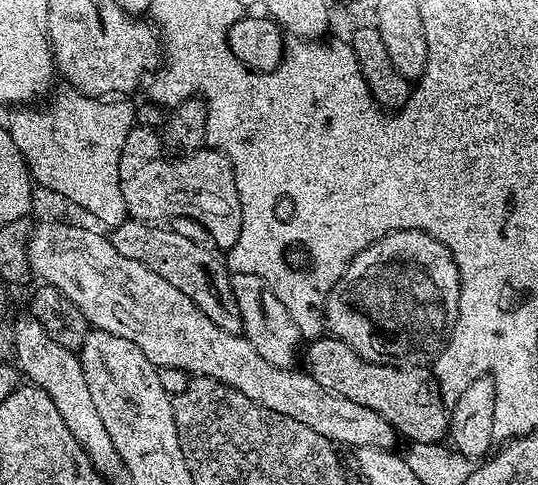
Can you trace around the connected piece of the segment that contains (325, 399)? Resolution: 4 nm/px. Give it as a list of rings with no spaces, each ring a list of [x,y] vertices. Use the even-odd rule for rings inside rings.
[[[37,222],[35,226],[33,226],[32,236],[28,238],[28,260],[32,266],[33,276],[35,276],[37,280],[40,279],[39,282],[41,284],[66,293],[66,297],[70,297],[70,301],[74,301],[74,305],[78,305],[78,309],[82,309],[86,321],[95,328],[95,330],[114,333],[118,337],[126,337],[126,341],[130,341],[138,349],[142,349],[142,353],[146,353],[148,362],[153,363],[156,368],[173,367],[174,369],[187,372],[188,375],[192,377],[203,377],[205,379],[213,379],[219,383],[225,383],[226,386],[232,387],[238,393],[250,397],[250,401],[254,401],[274,413],[282,413],[286,417],[294,417],[294,421],[302,421],[302,425],[310,425],[310,429],[314,429],[314,433],[326,437],[333,445],[345,443],[349,449],[355,449],[357,447],[377,447],[382,451],[391,451],[396,447],[395,443],[396,439],[398,440],[398,432],[390,425],[390,421],[386,421],[386,417],[374,413],[372,409],[366,409],[364,405],[358,405],[356,401],[350,401],[346,397],[328,391],[322,385],[315,383],[303,370],[296,371],[297,369],[287,369],[270,365],[270,361],[266,361],[263,357],[258,357],[258,353],[249,345],[247,339],[231,331],[225,331],[221,324],[210,321],[210,317],[206,317],[206,313],[202,313],[202,309],[198,309],[198,305],[194,305],[194,301],[190,301],[190,297],[186,297],[186,293],[178,293],[178,289],[174,289],[174,285],[170,285],[170,281],[164,280],[163,277],[158,277],[158,273],[154,273],[150,270],[145,263],[139,263],[130,257],[122,257],[122,253],[118,253],[118,249],[114,249],[111,238],[109,238],[107,234],[99,235],[98,232],[91,231],[88,227],[71,227],[68,223],[39,224]]]

